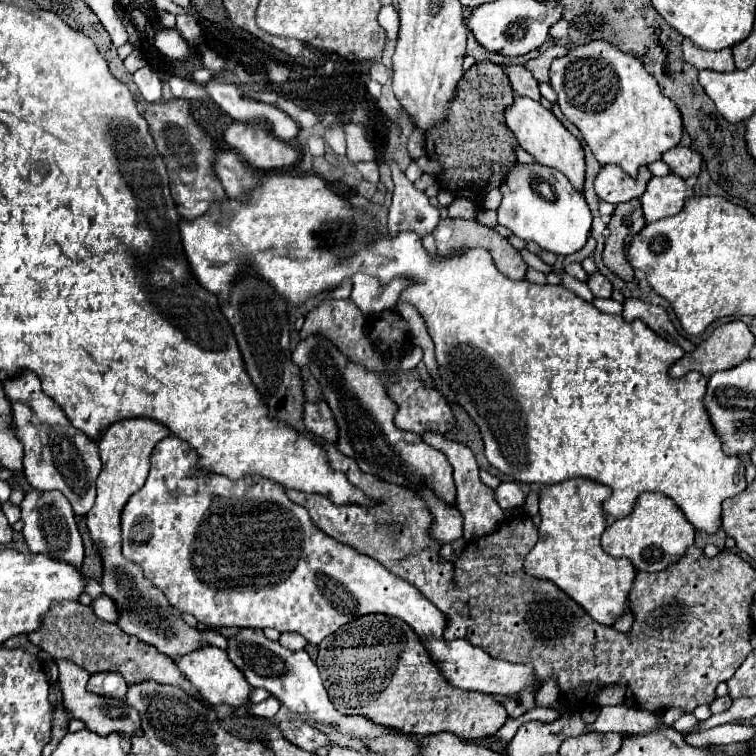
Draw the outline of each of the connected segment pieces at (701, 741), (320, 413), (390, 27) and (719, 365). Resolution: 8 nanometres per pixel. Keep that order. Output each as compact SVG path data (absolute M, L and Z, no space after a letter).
M721 724L699 734L685 734L685 742L691 746L713 746L713 744L737 744L741 740L751 740L755 736L753 726L743 724Z
M305 400L303 424L305 424L307 432L315 434L317 438L321 438L321 440L325 440L329 444L337 444L337 426L333 422L333 414L331 414L325 400L315 402L315 404Z
M383 6L381 12L379 12L379 24L393 38L399 32L399 14L397 14L397 10L393 6Z
M733 320L733 322L729 322L729 324L723 324L723 326L715 328L715 332L713 332L705 342L701 342L691 354L685 354L679 362L675 362L675 364L671 366L671 376L681 378L681 376L685 376L687 372L697 370L697 372L701 372L705 378L709 378L711 374L715 374L715 372L719 372L719 370L735 368L737 364L741 364L741 362L745 362L745 360L749 358L749 350L751 350L753 344L755 344L755 336L751 334L749 326L747 326L745 322L741 322L741 320Z

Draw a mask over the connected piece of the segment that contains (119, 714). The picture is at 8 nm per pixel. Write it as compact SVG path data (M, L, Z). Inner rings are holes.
M57 660L59 666L59 686L63 690L63 702L65 706L73 712L75 718L83 720L87 724L89 730L93 730L95 734L103 736L103 734L121 734L125 738L131 738L133 734L141 734L141 718L139 712L129 706L125 700L115 700L115 698L101 698L97 694L91 694L85 690L87 684L87 672L81 670L79 666L75 666L69 660Z

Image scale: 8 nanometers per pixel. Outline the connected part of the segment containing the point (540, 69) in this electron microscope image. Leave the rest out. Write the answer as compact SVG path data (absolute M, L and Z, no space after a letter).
M551 46L551 48L547 48L539 58L535 58L535 60L529 60L525 66L533 72L533 76L539 80L539 82L549 82L549 66L551 66L551 62L555 60L555 58L561 58L561 56L565 56L569 50L567 48L563 48L563 46Z

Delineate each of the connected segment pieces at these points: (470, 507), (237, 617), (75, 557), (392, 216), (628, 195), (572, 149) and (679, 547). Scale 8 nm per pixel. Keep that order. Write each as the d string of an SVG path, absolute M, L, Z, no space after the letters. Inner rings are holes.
M433 432L425 434L423 440L427 444L431 444L433 448L441 450L447 456L449 464L453 466L453 478L455 478L455 486L457 486L457 498L459 498L457 510L463 516L463 536L465 536L465 540L473 540L473 538L479 538L483 534L489 534L489 532L497 530L505 522L505 512L495 502L495 492L481 482L479 466L475 462L473 452L465 444L447 440L445 436L439 436L439 434L433 434Z
M175 436L161 440L153 450L151 472L145 486L129 498L121 514L125 558L135 560L143 568L145 576L169 596L173 608L179 612L191 612L209 628L277 628L279 632L299 632L311 644L319 644L341 624L357 616L373 612L397 616L415 630L451 686L493 696L519 696L526 712L532 709L537 676L531 664L495 660L467 640L443 640L443 630L447 624L445 616L413 584L391 574L377 560L367 558L355 548L321 532L313 524L309 512L289 500L283 486L273 484L271 480L259 480L257 484L251 484L251 478L229 480L227 476L195 468L195 460L197 452L185 440ZM199 524L201 554L195 548Z
M29 490L25 492L25 498L21 502L21 520L23 520L23 536L33 554L45 554L49 558L55 558L59 562L67 562L75 568L81 568L83 564L83 540L77 530L73 510L69 500L57 492L39 492Z
M391 164L391 176L395 184L393 202L389 208L389 234L395 236L397 232L411 230L419 238L425 238L433 232L439 222L439 210L431 206L427 194L417 190L411 180Z
M607 164L595 178L595 192L603 202L623 204L633 198L641 198L649 180L651 172L647 168L641 168L639 176L631 178L619 166Z
M517 96L513 106L509 106L509 110L505 110L505 120L509 124L509 130L517 136L521 148L527 150L535 158L537 164L543 164L543 166L549 166L549 168L563 172L569 178L569 182L579 192L583 192L583 184L585 184L585 154L583 154L583 148L581 148L579 140L555 118L553 112L543 108L541 102Z
M645 492L639 500L635 510L615 520L603 532L603 550L615 558L629 558L633 566L641 572L661 572L673 562L677 562L685 550L695 542L695 528L685 518L681 508L659 492Z

